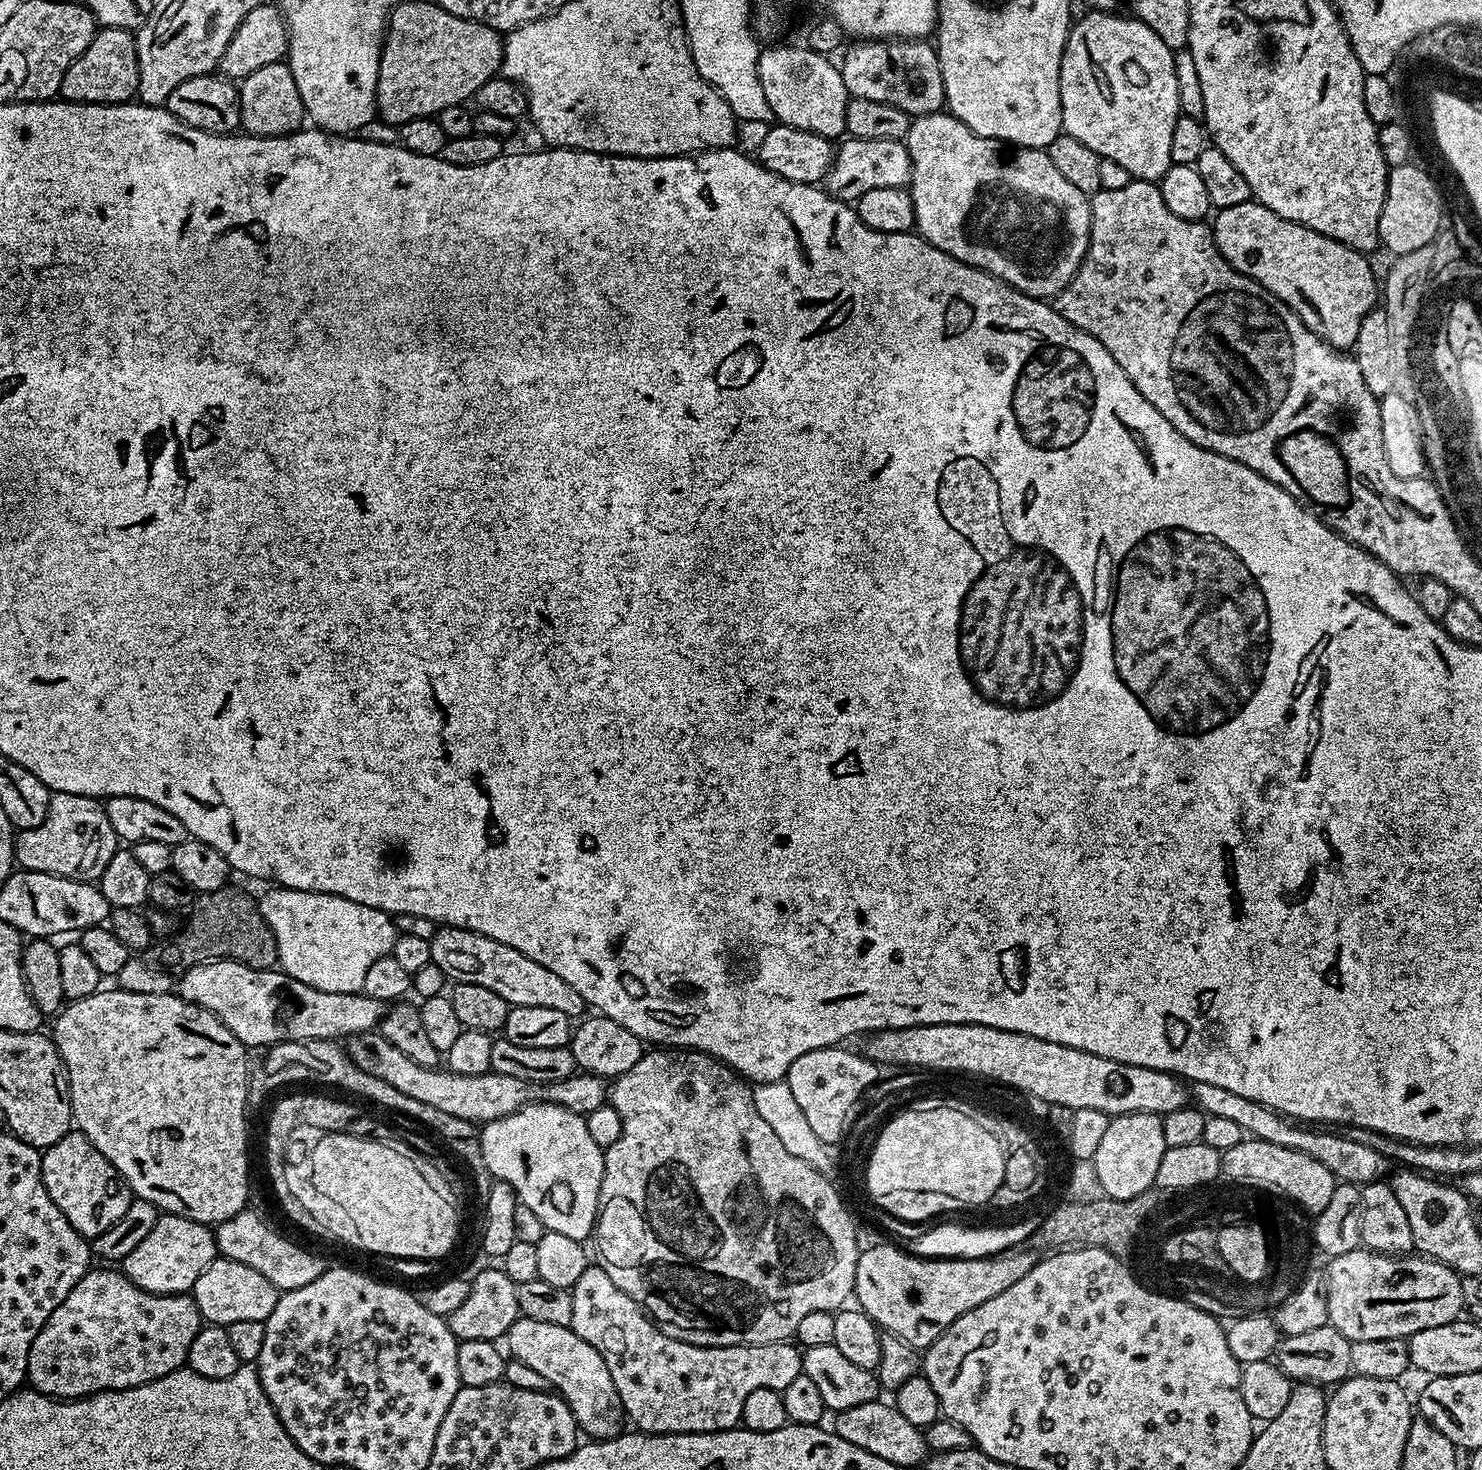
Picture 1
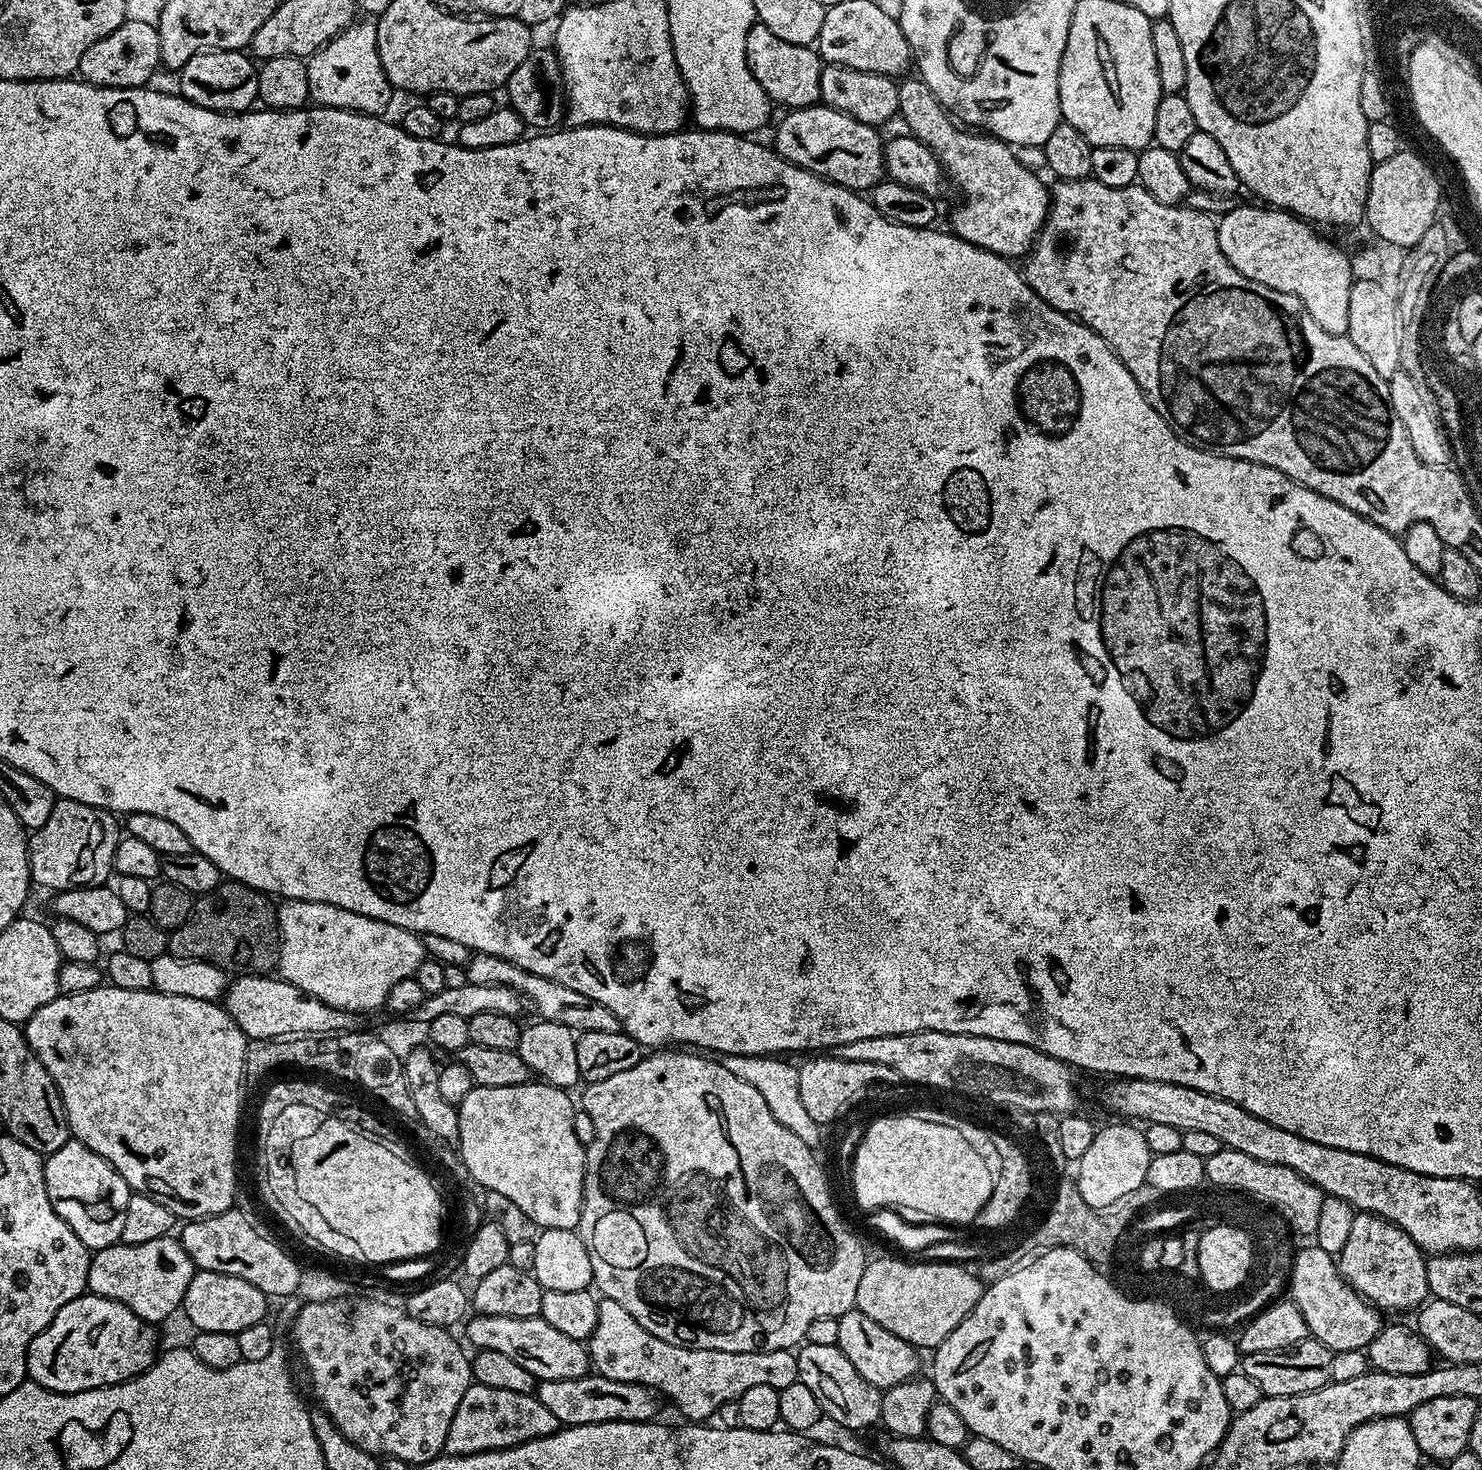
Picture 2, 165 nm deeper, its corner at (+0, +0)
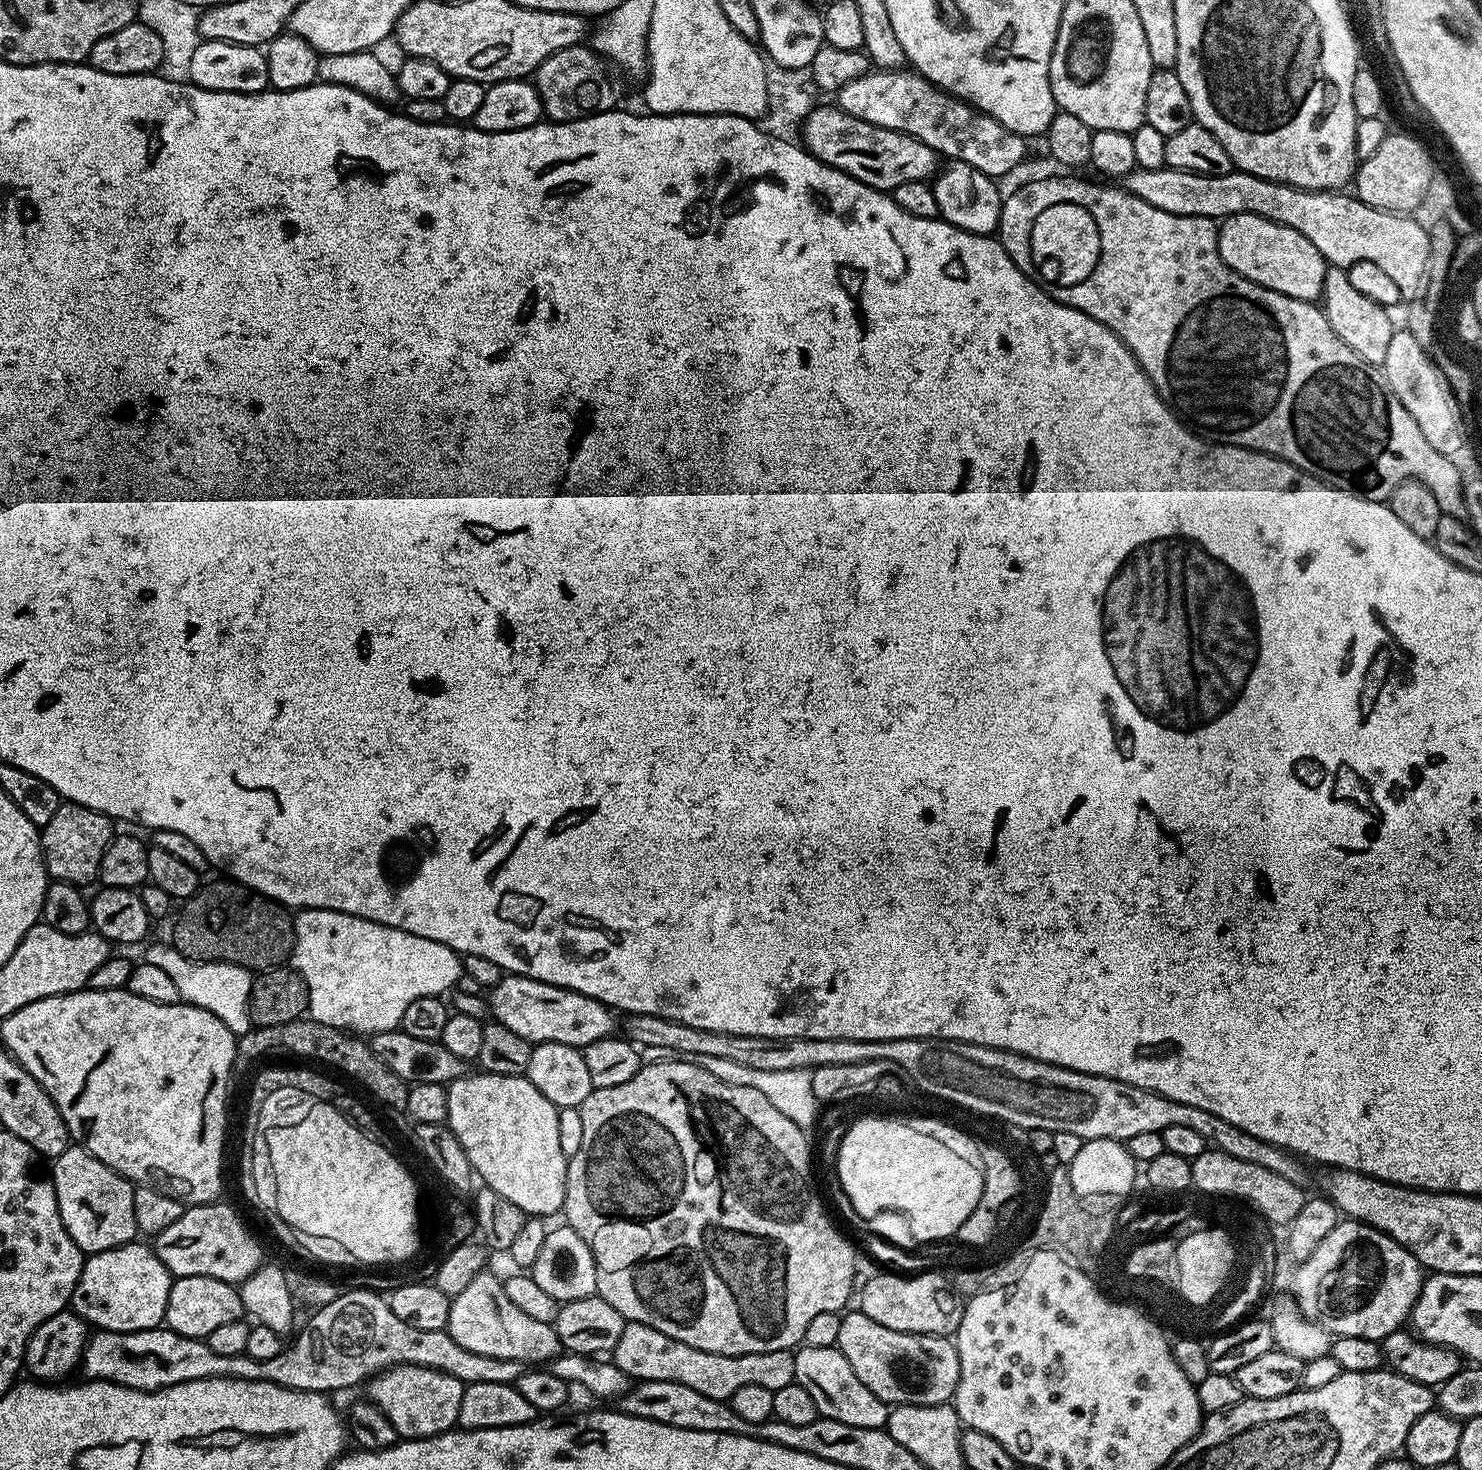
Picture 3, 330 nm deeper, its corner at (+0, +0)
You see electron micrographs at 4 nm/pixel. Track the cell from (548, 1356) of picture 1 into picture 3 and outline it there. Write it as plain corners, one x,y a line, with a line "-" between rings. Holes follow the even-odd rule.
491,1270
479,1272
462,1294
452,1297
446,1331
458,1346
466,1346
466,1350
474,1350
474,1354
519,1360
524,1366
547,1365
562,1352
555,1327
530,1318
530,1314
514,1306
514,1302
506,1298
501,1277
496,1277

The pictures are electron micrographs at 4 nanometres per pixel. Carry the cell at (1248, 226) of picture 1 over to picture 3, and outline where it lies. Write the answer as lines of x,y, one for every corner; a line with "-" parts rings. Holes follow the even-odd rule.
1238,214
1230,216
1218,228
1220,234
1220,253
1226,266
1233,268
1240,276
1261,284
1264,288
1274,290
1278,294
1286,294
1299,300
1319,301
1324,294
1324,276
1328,273
1329,265
1324,256
1310,242
1310,238
1302,238
1298,230
1290,230
1290,226
1282,226
1273,220
1262,218
1258,214

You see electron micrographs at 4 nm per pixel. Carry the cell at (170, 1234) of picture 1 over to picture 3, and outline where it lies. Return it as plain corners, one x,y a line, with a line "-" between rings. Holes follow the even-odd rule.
133,1242
105,1252
94,1252
85,1259
84,1269
80,1272
70,1301
71,1311
75,1312
85,1324
105,1332
137,1332
147,1328
158,1328
164,1324
166,1302
170,1298
174,1277
158,1258
155,1247
148,1245
147,1248
140,1243

